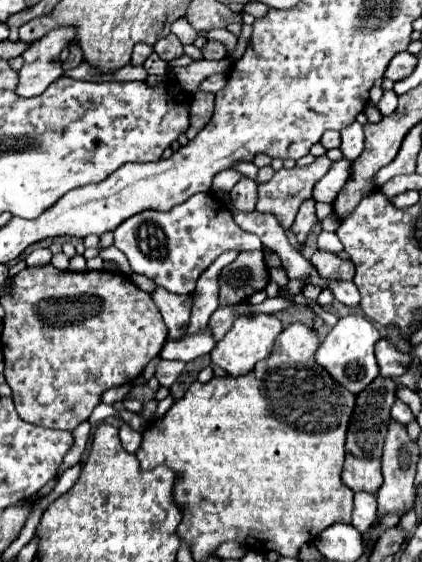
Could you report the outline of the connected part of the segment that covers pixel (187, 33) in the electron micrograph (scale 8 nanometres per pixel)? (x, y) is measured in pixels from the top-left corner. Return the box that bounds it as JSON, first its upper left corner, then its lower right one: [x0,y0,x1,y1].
[171,17,206,45]

